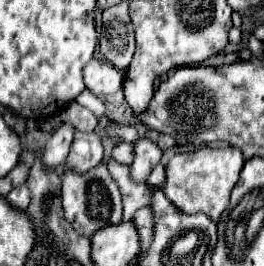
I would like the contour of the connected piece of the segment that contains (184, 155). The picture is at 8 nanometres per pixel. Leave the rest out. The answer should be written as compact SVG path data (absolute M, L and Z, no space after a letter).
M228 146L228 148L202 148L196 152L180 152L170 158L166 164L166 182L164 182L164 194L166 198L184 214L206 214L214 222L218 222L220 214L228 206L230 192L234 184L238 182L240 170L244 166L242 152Z

